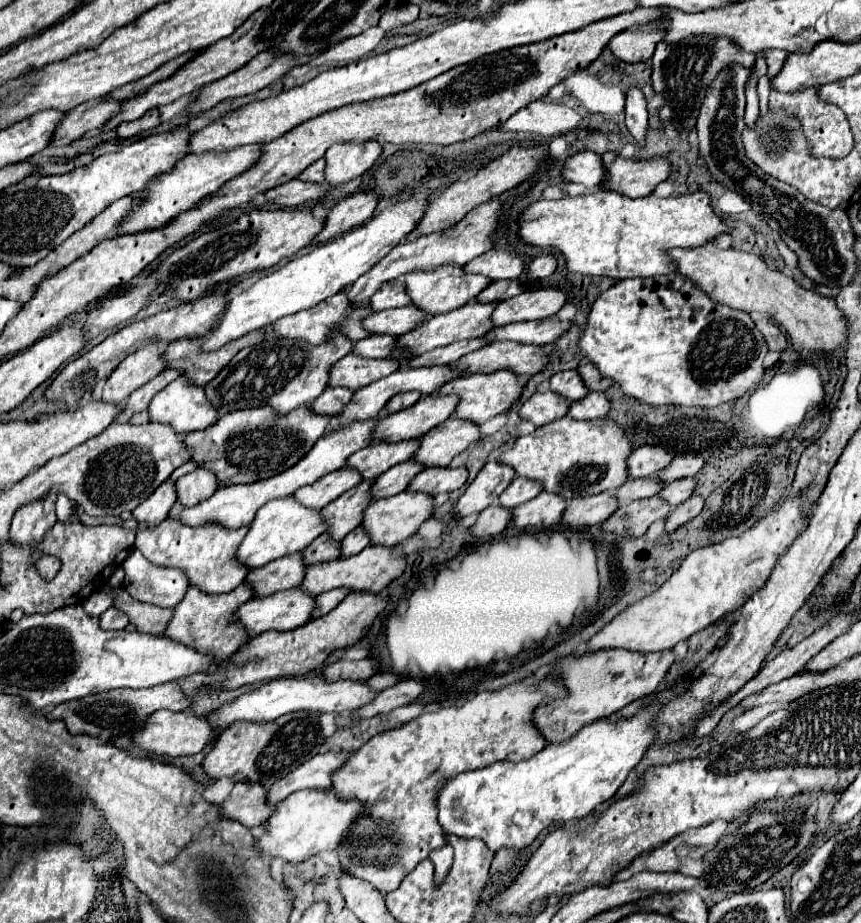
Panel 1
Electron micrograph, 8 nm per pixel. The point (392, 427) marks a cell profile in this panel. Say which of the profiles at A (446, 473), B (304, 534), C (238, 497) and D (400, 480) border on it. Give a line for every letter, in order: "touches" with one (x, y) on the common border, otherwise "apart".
A: apart
B: apart
C: touches (372, 430)
D: apart

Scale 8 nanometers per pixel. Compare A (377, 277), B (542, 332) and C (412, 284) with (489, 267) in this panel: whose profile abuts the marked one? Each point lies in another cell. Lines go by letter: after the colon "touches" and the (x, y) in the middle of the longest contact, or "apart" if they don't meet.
A: touches (476, 256)
B: apart
C: touches (475, 274)

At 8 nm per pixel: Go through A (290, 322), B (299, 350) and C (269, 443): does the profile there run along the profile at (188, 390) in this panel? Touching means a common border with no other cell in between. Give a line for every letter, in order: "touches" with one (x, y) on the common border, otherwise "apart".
A: apart
B: touches (208, 402)
C: touches (204, 428)

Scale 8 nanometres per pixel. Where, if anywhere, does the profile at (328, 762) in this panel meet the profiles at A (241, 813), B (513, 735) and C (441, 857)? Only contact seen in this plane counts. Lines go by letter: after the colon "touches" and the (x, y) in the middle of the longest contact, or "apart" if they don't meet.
A: touches (266, 802)
B: touches (335, 770)
C: apart

